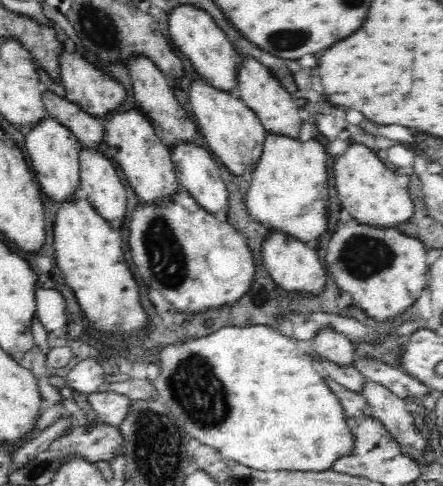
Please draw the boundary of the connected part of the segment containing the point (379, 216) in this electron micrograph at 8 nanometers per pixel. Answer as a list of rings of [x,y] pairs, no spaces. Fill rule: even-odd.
[[[362,143],[350,144],[334,163],[334,177],[338,197],[344,209],[344,215],[360,223],[379,228],[396,228],[398,224],[410,219],[415,210],[412,195],[395,179],[376,153]]]

